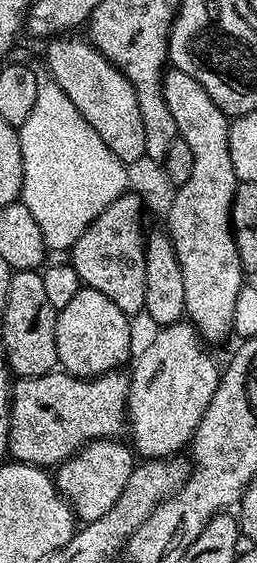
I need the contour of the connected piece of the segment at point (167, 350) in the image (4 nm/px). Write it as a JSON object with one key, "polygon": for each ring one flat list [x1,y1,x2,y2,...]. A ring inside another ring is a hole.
{"polygon":[[180,322,177,324,169,324,158,329,159,332,147,345,143,348,143,353,138,356,134,361,135,369,130,369,129,379,131,385,129,386,129,394,127,395,127,424,129,425,129,436,131,432,130,443,133,445,134,451,138,453,140,457,143,458,171,458,176,454,182,453,179,452,188,447,191,442,191,437,194,436,197,426,201,422,201,418,205,414,205,410,209,406,209,402,213,398,213,394,217,390,219,385,219,377,221,375,220,365,215,365,215,360,211,356,207,356,207,352,203,347,205,347,204,341,201,339,198,332,195,331,195,325,190,322]]}

